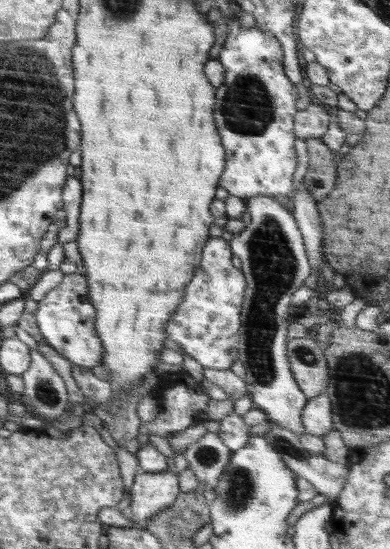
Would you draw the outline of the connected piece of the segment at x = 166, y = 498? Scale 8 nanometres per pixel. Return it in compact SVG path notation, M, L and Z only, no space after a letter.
M170 470L144 474L140 472L138 479L134 483L132 492L132 504L128 513L135 520L137 526L128 526L127 528L141 528L144 523L147 523L152 517L158 515L158 512L162 512L164 508L170 508L175 504L178 495L181 493L180 481Z

